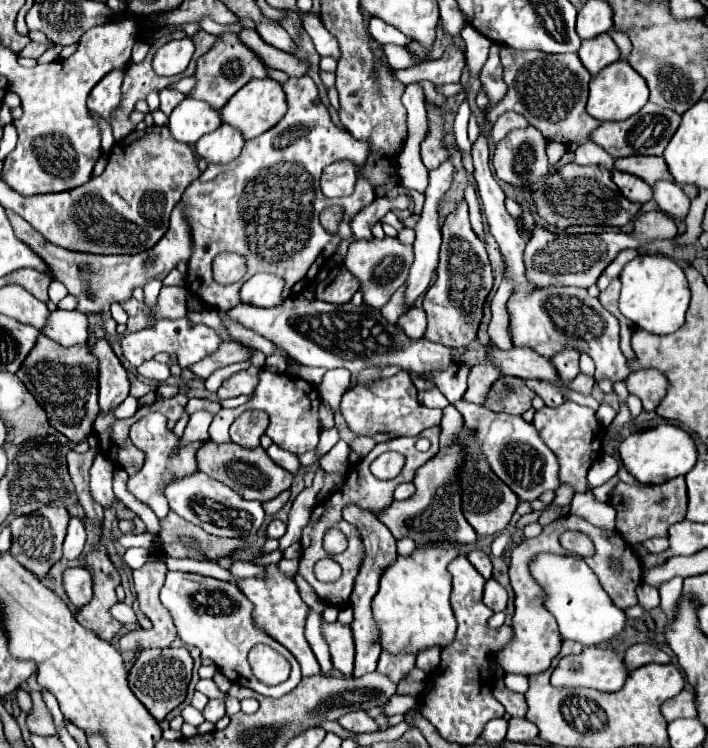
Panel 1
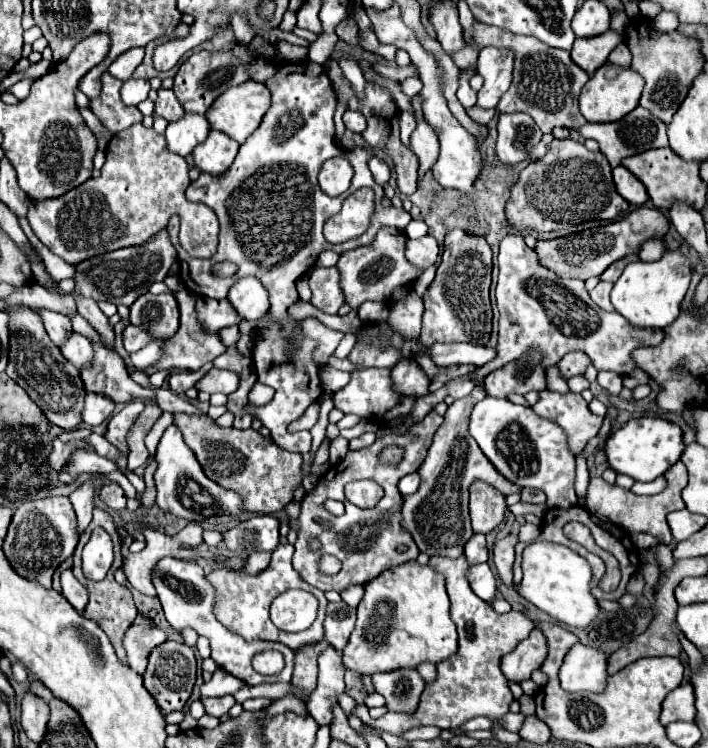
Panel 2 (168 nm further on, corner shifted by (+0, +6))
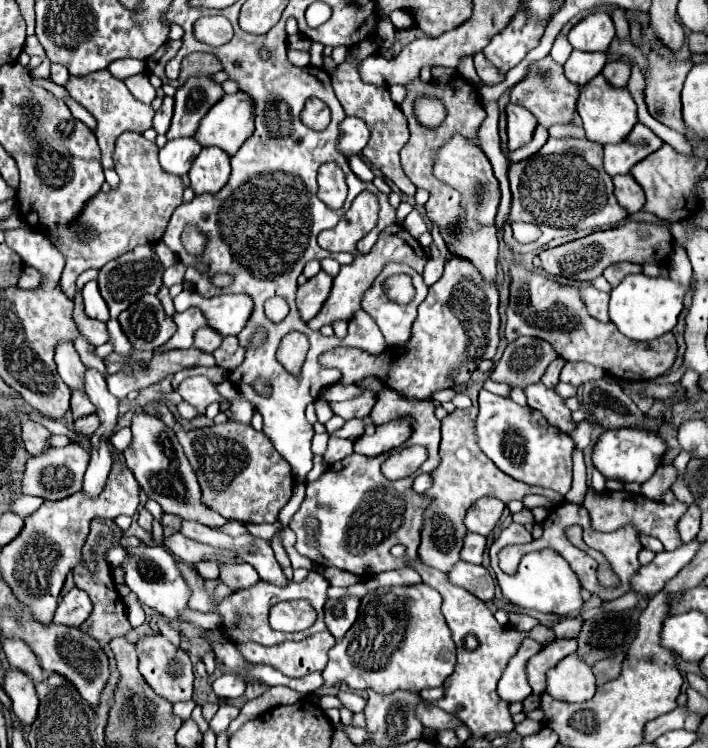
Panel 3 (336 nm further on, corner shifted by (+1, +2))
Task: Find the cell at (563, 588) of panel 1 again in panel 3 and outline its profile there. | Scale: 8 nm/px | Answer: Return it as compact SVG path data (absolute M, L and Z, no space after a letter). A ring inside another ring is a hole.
M512 523L508 529L504 529L500 533L500 537L492 543L490 547L490 559L492 559L492 569L496 573L496 579L498 579L498 585L502 589L502 595L518 605L518 607L524 607L524 609L536 609L536 611L542 611L542 613L554 613L554 615L568 615L568 613L574 613L578 609L582 609L584 601L582 601L582 585L580 585L580 579L578 575L572 571L570 563L560 555L556 553L554 549L540 549L540 551L532 551L528 555L522 557L520 565L518 565L518 571L516 575L506 575L500 567L498 567L498 553L500 549L508 547L508 545L518 545L518 543L528 543L532 541L530 533L520 527L518 523Z

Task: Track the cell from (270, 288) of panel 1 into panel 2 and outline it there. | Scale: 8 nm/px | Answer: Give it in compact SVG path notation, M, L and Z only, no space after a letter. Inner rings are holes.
M255 277L239 279L231 287L227 301L243 321L261 319L269 309L269 295L261 281L257 281Z

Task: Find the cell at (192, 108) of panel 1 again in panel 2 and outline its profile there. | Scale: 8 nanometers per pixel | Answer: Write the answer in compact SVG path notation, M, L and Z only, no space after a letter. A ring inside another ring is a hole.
M185 113L179 121L169 123L167 131L165 131L165 139L167 139L167 149L171 153L177 153L181 157L187 157L199 143L203 143L209 135L209 123L203 117Z

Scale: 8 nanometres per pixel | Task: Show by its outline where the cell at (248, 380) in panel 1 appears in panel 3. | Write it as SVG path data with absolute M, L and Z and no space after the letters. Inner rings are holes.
M208 377L184 379L178 387L178 393L184 397L186 403L190 403L198 409L198 415L202 415L210 403L220 401L220 393L216 389L216 383L210 381Z

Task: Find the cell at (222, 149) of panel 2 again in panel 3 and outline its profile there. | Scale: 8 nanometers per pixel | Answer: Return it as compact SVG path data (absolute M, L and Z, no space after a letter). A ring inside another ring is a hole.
M204 147L188 175L196 195L216 193L230 177L230 157L220 147Z

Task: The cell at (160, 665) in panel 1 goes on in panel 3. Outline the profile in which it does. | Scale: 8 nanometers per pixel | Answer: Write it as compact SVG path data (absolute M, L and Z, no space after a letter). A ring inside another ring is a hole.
M152 635L152 637L144 637L138 643L138 651L140 651L140 673L144 675L144 681L166 701L170 701L172 705L178 701L190 701L192 699L192 683L194 683L194 667L192 661L188 657L186 651L174 647L166 637L162 635Z

